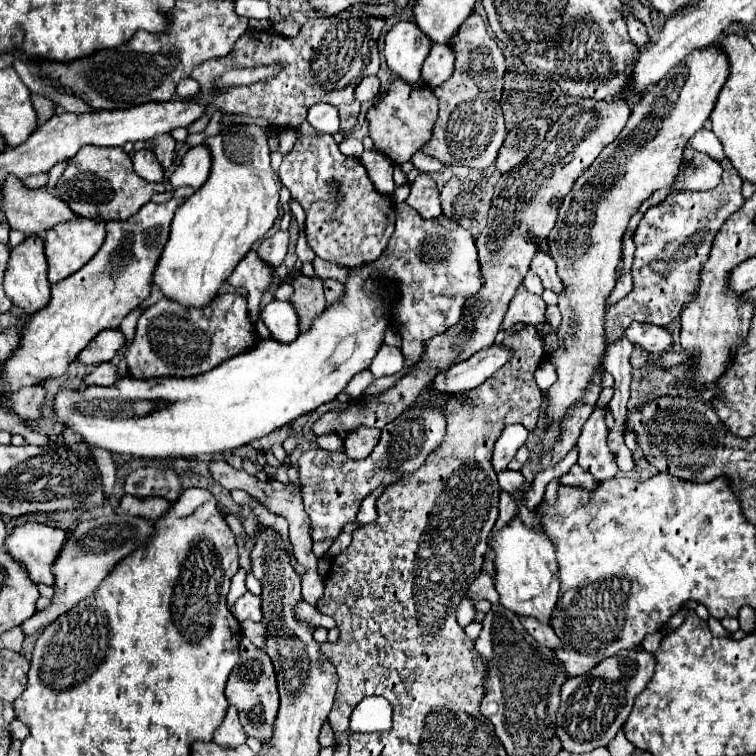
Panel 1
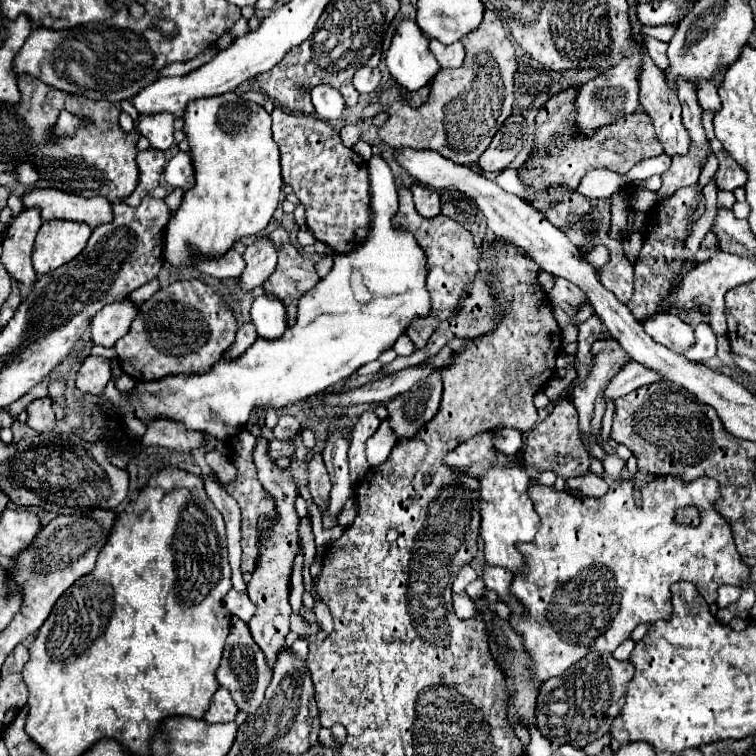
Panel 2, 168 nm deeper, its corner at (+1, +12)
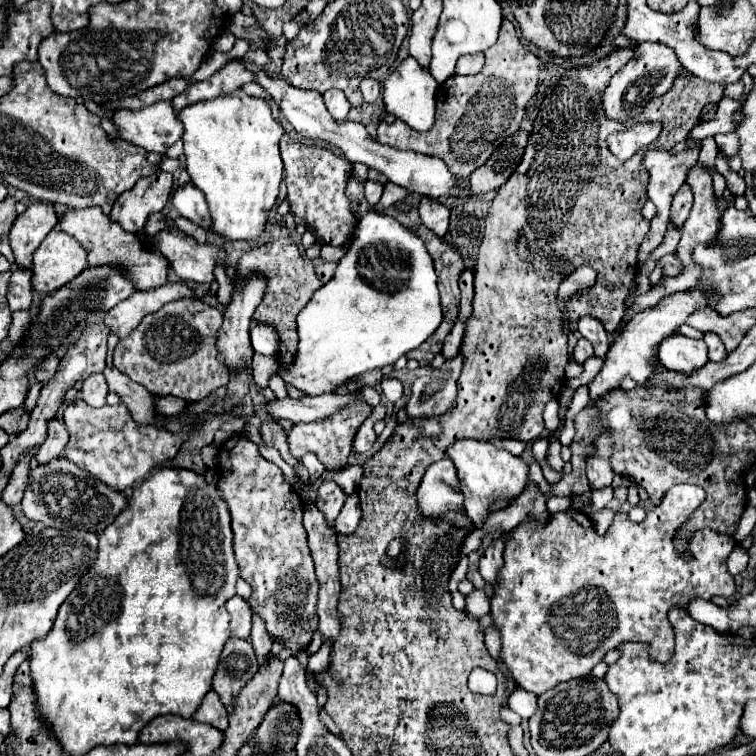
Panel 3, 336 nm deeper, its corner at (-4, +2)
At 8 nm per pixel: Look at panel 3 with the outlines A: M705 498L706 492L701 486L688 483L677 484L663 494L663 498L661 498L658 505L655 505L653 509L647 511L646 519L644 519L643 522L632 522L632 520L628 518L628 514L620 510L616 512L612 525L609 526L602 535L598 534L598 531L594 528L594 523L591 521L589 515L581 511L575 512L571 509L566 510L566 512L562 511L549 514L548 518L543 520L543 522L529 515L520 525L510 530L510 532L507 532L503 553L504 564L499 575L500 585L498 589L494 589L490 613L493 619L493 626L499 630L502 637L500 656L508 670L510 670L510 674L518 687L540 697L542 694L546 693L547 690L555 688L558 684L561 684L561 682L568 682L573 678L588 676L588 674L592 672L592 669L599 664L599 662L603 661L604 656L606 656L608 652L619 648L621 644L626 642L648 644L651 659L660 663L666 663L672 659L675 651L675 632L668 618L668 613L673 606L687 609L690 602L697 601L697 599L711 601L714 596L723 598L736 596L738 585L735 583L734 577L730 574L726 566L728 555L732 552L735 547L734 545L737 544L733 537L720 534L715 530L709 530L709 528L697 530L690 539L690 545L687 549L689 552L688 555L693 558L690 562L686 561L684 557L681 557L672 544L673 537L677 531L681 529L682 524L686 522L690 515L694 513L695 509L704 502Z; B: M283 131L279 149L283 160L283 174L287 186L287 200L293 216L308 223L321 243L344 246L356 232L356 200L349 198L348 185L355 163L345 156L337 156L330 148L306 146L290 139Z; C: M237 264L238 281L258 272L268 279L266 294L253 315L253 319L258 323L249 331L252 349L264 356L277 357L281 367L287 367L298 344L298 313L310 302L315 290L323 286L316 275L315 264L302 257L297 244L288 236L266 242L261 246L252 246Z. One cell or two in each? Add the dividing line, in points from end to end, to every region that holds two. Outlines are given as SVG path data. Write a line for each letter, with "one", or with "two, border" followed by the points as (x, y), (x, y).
A: one
B: one
C: two, border (258, 323), (270, 324), (277, 331), (279, 337), (277, 356)

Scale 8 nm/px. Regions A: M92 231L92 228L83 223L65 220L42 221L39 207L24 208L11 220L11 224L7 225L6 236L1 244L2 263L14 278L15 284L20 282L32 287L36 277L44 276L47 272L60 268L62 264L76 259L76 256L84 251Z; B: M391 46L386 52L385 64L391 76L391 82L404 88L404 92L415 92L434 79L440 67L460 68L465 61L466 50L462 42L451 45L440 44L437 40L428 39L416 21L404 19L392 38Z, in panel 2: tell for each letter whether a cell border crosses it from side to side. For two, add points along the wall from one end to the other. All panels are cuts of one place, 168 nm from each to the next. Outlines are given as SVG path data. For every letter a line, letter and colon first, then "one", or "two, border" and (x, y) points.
A: two, border (42, 221), (36, 232), (31, 253), (32, 268), (36, 276)
B: two, border (429, 40), (429, 51), (440, 66)

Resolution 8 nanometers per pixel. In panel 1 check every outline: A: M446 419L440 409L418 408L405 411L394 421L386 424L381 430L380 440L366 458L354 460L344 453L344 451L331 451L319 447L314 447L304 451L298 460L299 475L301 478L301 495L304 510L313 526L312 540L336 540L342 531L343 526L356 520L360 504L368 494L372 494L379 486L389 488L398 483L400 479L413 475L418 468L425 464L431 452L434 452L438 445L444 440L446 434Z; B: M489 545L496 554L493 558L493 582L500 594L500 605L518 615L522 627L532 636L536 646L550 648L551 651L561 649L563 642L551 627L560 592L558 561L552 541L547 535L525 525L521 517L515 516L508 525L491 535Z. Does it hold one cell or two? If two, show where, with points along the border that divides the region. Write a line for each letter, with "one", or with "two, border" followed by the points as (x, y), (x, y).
A: one
B: two, border (519, 617), (522, 615), (533, 616), (543, 623), (550, 625)

